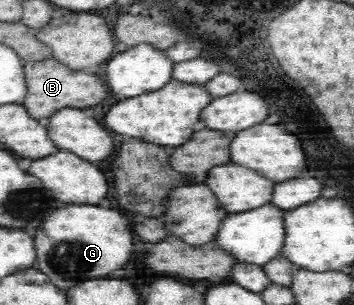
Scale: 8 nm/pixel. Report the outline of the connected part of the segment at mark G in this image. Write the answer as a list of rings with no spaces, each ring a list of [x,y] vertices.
[[[89,204],[63,206],[53,210],[53,216],[47,216],[45,222],[37,228],[35,238],[37,238],[36,248],[41,250],[41,258],[37,258],[37,268],[45,270],[45,274],[49,274],[49,278],[53,278],[53,282],[57,282],[57,286],[61,288],[71,288],[91,278],[103,278],[109,272],[123,268],[133,254],[133,232],[129,220],[123,214],[119,214],[119,210],[109,210],[109,208],[89,206]]]

